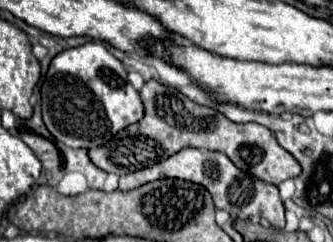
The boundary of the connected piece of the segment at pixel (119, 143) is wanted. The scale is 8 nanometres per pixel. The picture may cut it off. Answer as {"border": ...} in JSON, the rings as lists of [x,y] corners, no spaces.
{"border":[[[157,80],[145,82],[145,86],[141,88],[141,100],[145,104],[145,116],[141,122],[123,128],[117,136],[111,138],[109,144],[89,150],[89,158],[101,170],[119,176],[129,174],[153,166],[173,156],[175,152],[191,146],[191,148],[207,148],[207,150],[223,152],[231,158],[231,162],[237,168],[275,186],[287,178],[295,178],[301,174],[301,166],[297,164],[297,160],[293,160],[293,156],[277,144],[273,132],[269,132],[269,128],[261,124],[255,122],[235,124],[215,108],[195,104],[179,90],[167,88]]]}

